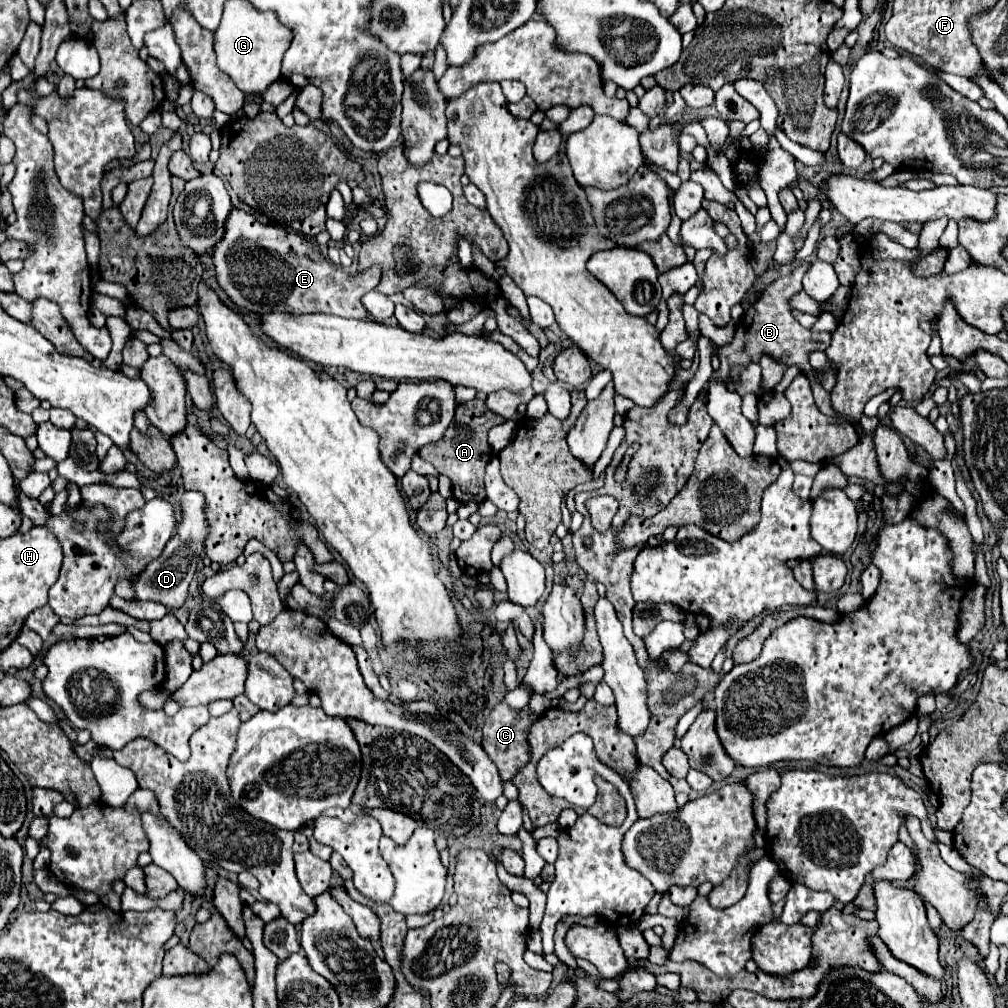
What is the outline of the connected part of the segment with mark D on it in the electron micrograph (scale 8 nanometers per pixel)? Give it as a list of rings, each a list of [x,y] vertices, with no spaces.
[[[186,491],[182,501],[182,523],[178,525],[176,535],[166,543],[162,555],[154,559],[138,577],[132,579],[132,601],[156,601],[166,605],[170,611],[180,609],[188,597],[188,585],[194,579],[198,557],[204,549],[204,539],[208,533],[208,525],[204,521],[204,495],[200,491]]]

